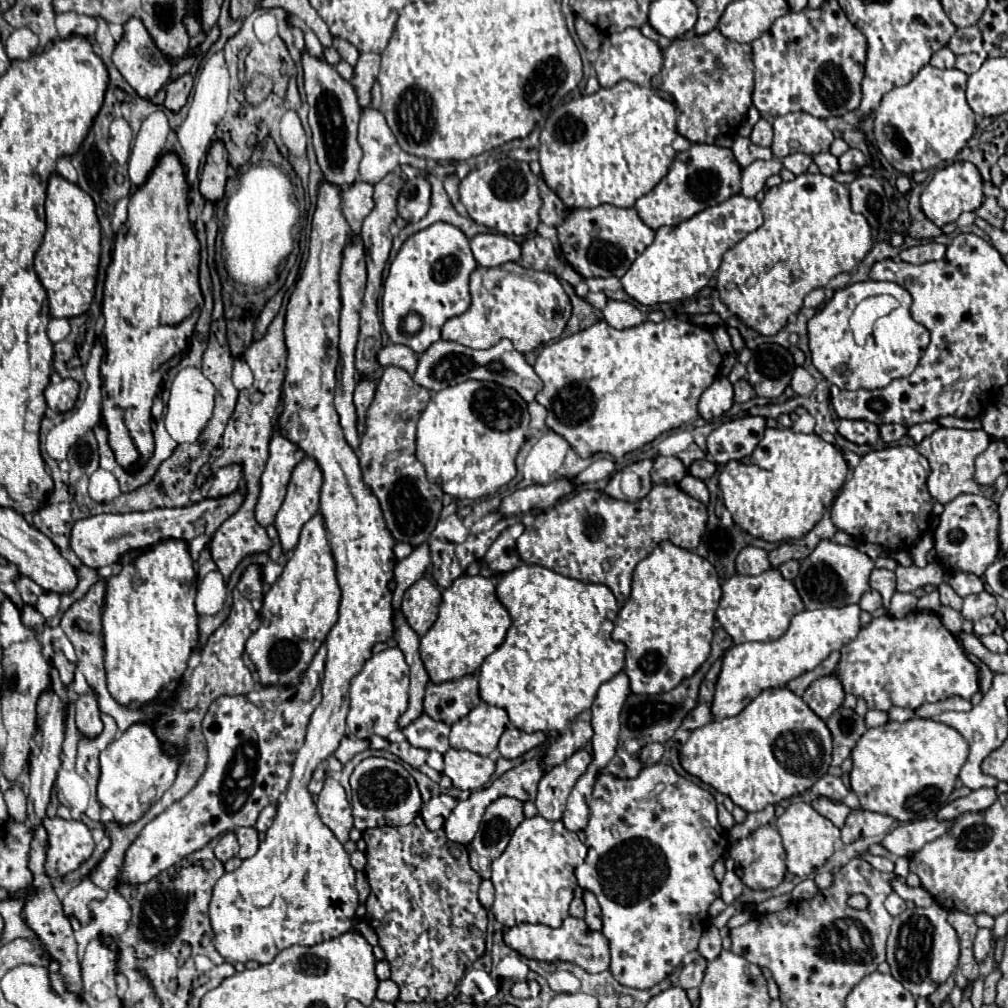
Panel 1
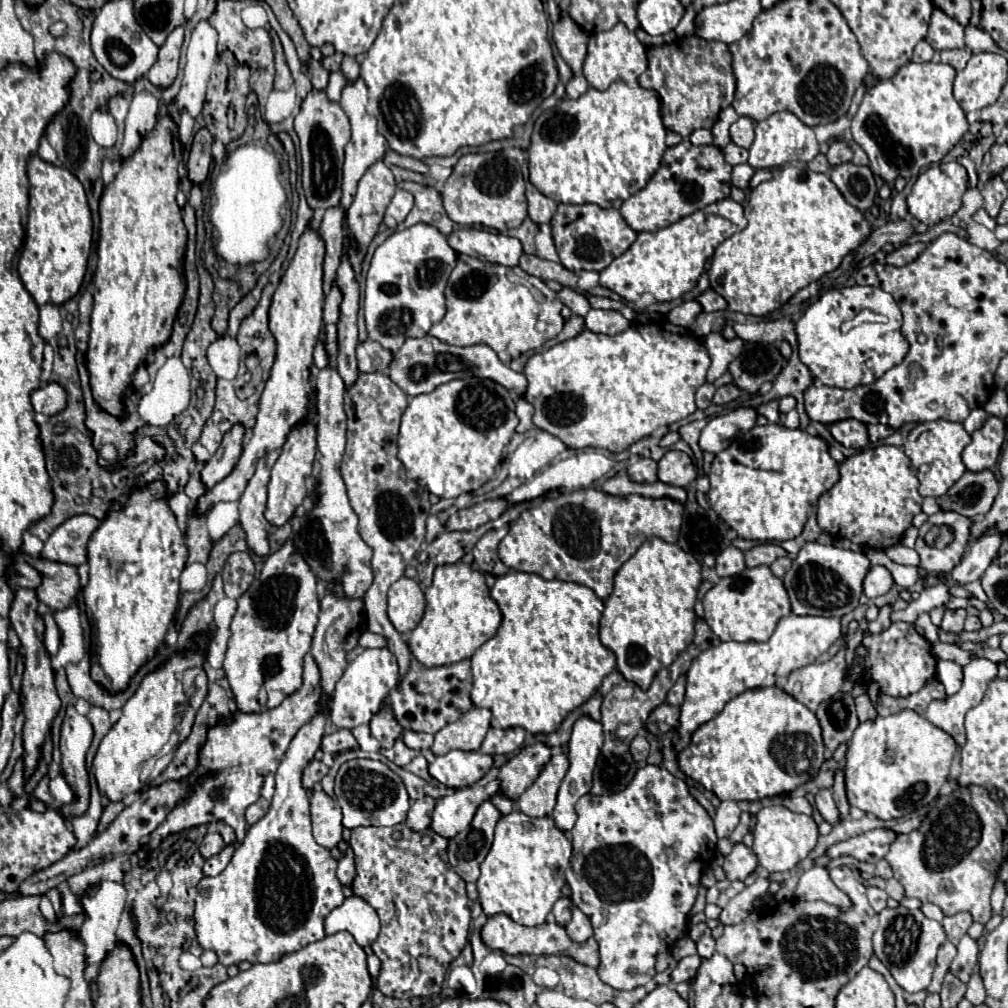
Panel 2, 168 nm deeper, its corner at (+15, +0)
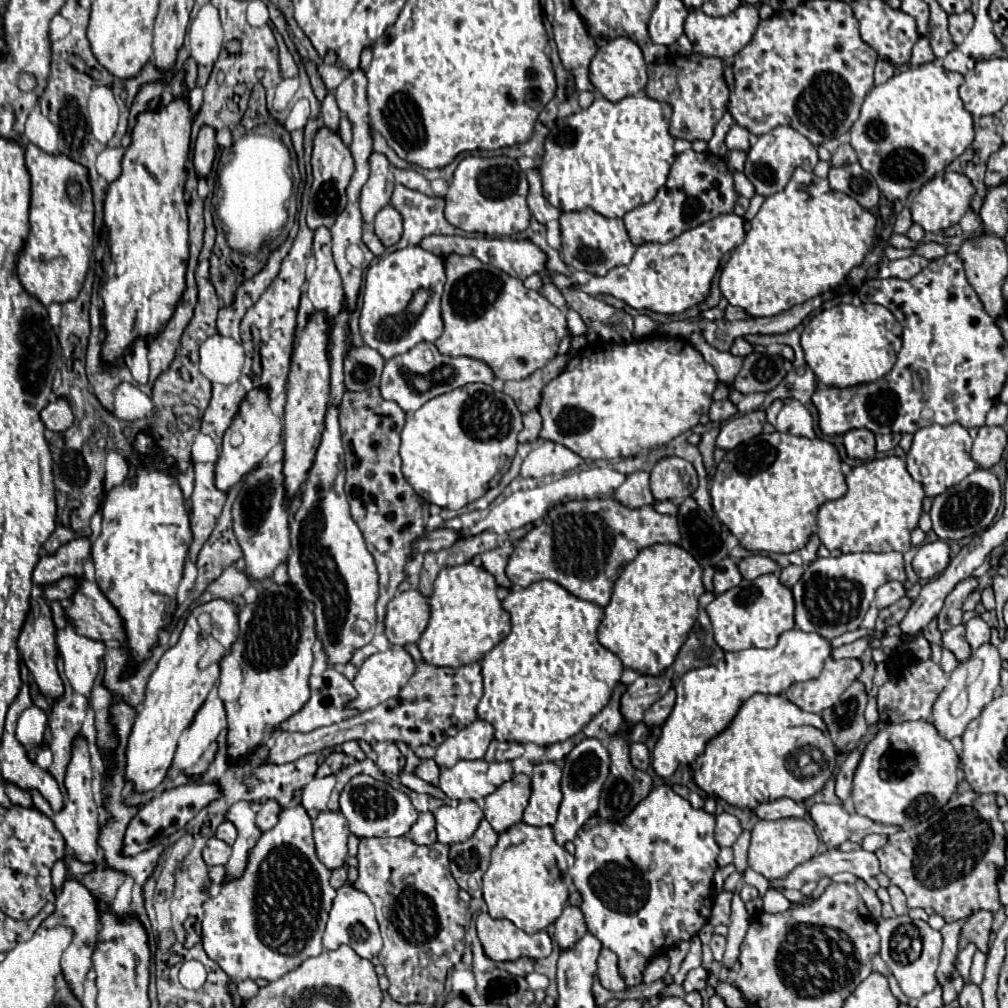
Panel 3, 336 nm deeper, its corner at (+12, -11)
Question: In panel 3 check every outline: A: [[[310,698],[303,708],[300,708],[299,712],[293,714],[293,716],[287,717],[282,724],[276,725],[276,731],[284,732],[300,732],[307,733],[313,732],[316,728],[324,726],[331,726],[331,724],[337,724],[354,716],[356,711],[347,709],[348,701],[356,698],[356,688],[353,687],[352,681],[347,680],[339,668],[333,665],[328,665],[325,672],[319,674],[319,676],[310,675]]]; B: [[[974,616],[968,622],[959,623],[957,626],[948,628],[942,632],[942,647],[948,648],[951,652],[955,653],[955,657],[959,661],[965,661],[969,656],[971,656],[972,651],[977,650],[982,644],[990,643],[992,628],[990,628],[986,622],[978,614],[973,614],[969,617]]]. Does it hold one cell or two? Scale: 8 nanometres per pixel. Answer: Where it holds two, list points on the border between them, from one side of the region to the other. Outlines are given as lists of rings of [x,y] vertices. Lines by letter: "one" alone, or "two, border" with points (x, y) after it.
A: one
B: two, border (964, 622), (964, 637), (972, 650)

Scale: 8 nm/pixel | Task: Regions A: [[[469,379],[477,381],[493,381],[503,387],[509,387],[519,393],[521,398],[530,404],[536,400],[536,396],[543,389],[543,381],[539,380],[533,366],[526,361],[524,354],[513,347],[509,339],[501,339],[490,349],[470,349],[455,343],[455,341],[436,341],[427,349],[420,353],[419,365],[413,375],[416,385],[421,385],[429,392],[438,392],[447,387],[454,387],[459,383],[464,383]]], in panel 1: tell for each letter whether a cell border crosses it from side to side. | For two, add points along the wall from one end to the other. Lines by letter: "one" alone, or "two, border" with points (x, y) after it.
A: one

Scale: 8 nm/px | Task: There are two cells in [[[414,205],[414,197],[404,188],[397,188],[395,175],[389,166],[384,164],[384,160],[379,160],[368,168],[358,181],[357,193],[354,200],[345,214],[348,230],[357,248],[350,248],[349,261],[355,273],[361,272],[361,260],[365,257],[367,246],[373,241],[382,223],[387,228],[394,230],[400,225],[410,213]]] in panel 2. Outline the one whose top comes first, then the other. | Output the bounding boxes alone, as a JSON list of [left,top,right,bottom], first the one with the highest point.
[[345,160,396,274],[383,188,414,230]]

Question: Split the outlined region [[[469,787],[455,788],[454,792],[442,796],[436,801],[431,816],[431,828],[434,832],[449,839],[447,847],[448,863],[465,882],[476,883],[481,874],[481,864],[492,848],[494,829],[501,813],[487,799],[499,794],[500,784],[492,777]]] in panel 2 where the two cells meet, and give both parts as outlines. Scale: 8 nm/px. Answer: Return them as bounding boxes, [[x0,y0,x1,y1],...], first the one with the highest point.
[[431,777,500,840],[448,800,500,881]]

